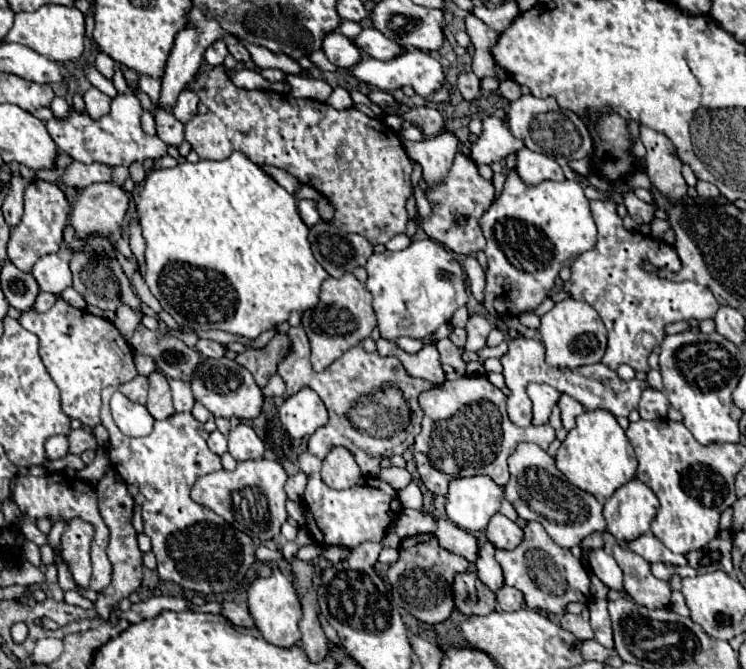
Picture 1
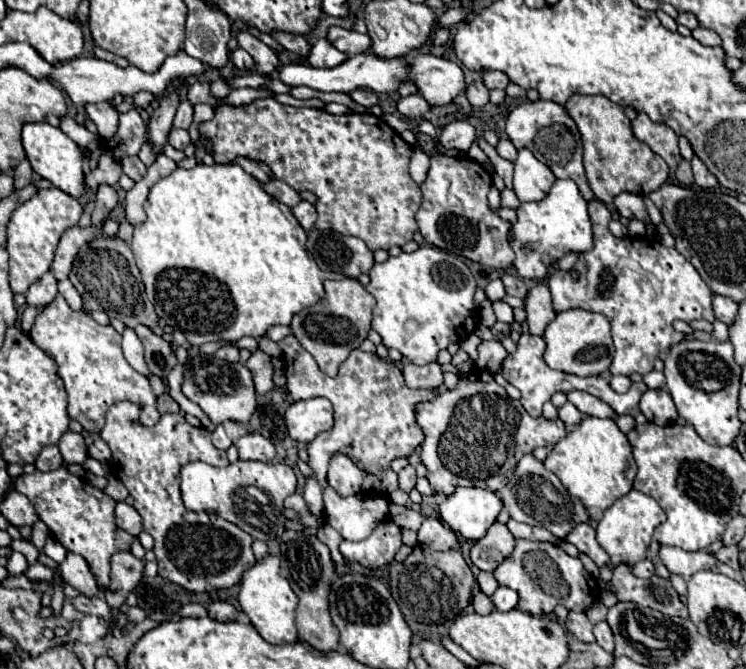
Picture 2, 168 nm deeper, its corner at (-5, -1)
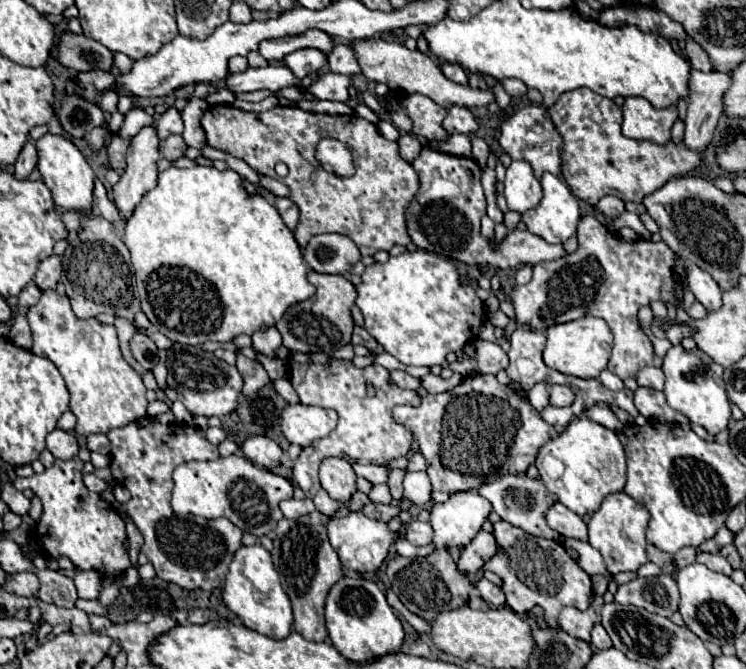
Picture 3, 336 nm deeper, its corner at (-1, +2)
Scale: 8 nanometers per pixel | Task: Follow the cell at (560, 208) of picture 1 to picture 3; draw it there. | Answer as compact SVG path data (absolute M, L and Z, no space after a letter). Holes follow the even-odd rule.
M547 173L547 189L543 191L541 203L521 217L533 235L539 235L547 243L557 245L577 235L581 209L567 183Z

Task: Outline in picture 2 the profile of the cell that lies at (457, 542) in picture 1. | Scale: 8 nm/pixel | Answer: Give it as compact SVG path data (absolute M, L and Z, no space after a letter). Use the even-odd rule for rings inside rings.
M425 518L421 528L417 530L419 544L431 548L431 550L451 550L459 548L459 538L455 532L451 532L441 520L437 518Z

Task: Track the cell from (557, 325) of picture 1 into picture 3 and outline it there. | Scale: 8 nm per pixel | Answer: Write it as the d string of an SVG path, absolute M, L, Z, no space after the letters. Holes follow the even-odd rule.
M583 317L579 321L569 321L563 325L551 325L547 329L547 345L543 351L543 361L547 367L561 371L565 375L573 375L581 379L599 377L599 373L607 369L611 343L613 343L611 329L599 317Z

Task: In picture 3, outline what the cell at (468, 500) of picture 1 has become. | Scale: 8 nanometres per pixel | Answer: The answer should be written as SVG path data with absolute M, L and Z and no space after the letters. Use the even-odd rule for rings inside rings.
M477 491L453 493L445 503L433 505L430 511L429 523L435 531L435 537L433 537L431 545L415 547L411 546L411 543L405 538L400 538L395 543L395 549L401 557L427 557L435 547L447 547L447 549L449 547L463 547L481 531L481 525L485 523L489 513L491 513L491 503L485 497L479 497Z

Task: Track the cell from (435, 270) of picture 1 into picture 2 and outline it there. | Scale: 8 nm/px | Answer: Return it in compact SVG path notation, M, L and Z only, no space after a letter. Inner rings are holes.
M421 246L419 250L411 254L399 254L391 256L383 264L373 264L369 270L371 282L367 286L367 292L377 300L373 308L373 322L371 328L383 338L383 344L387 348L395 348L407 358L411 364L425 366L433 360L437 360L439 350L445 350L451 342L459 342L463 336L471 334L477 328L479 316L475 306L475 278L467 264L449 252L443 252L439 248Z

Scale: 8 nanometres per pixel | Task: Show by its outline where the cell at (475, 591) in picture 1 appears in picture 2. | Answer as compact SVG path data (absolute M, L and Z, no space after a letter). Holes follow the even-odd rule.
M477 590L473 594L473 608L475 608L477 614L489 614L495 606L493 606L493 602L491 602L491 598L487 594L483 594L481 590Z

